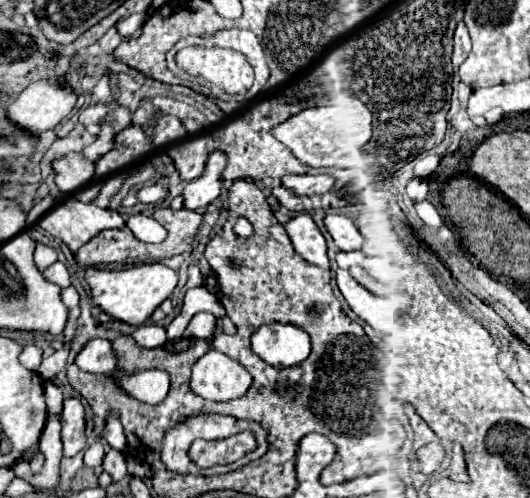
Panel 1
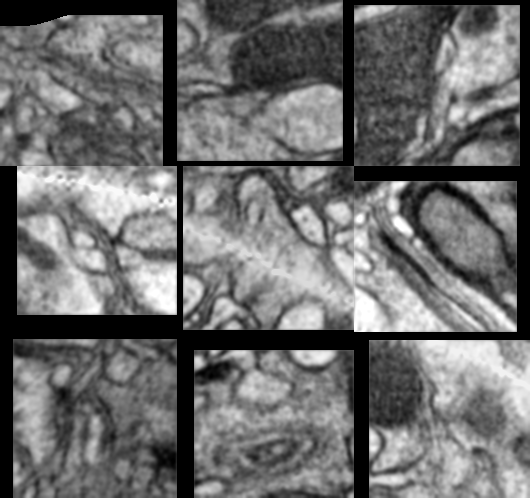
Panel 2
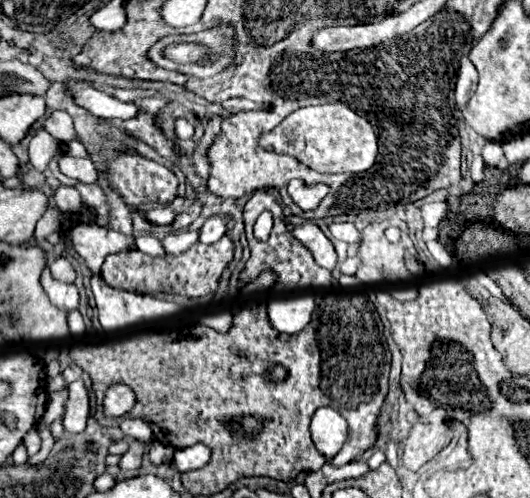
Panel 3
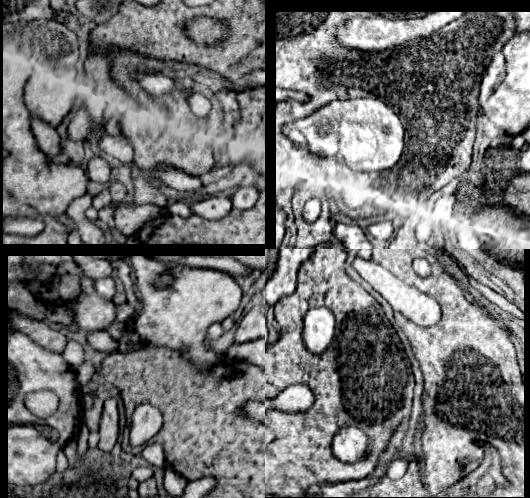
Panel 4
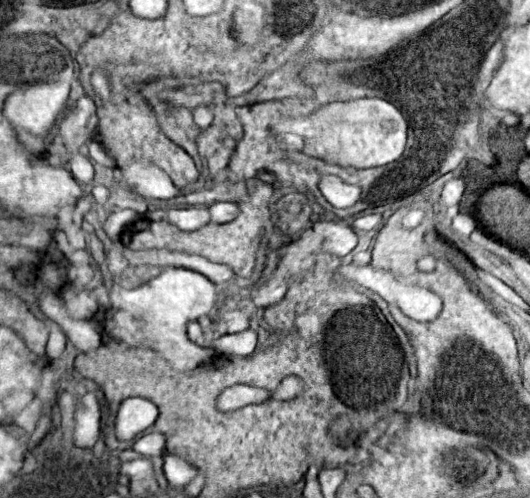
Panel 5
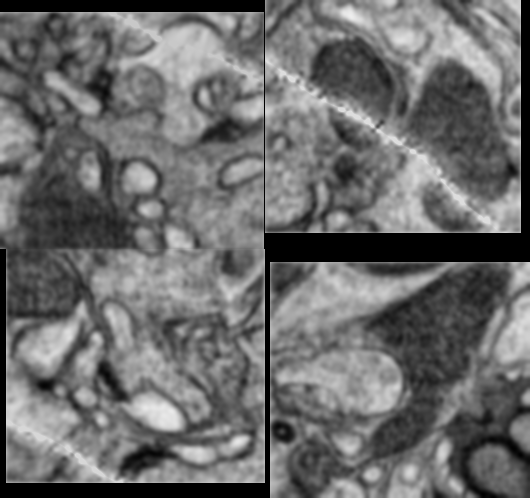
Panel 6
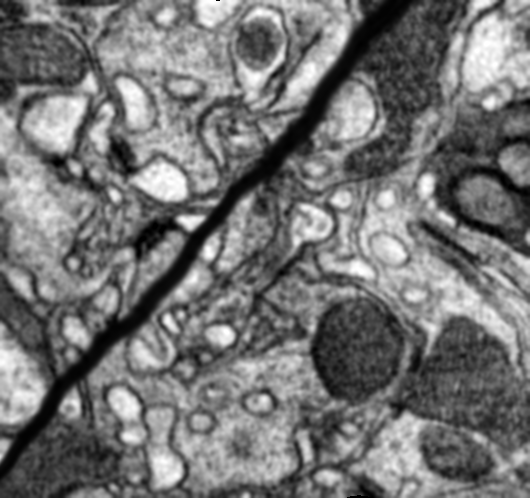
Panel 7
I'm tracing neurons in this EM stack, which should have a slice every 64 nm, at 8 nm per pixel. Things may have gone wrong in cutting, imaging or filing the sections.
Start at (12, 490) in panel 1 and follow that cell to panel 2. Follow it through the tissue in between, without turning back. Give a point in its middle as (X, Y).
(46, 497)

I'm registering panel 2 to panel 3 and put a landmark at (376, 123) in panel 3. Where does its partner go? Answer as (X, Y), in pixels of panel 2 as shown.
(358, 106)

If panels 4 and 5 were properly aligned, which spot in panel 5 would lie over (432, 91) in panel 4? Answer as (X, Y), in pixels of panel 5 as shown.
(434, 80)

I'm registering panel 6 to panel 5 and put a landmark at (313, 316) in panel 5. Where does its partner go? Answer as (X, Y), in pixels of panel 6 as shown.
(303, 51)

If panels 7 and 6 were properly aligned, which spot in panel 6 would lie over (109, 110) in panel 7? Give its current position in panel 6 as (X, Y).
(99, 338)

